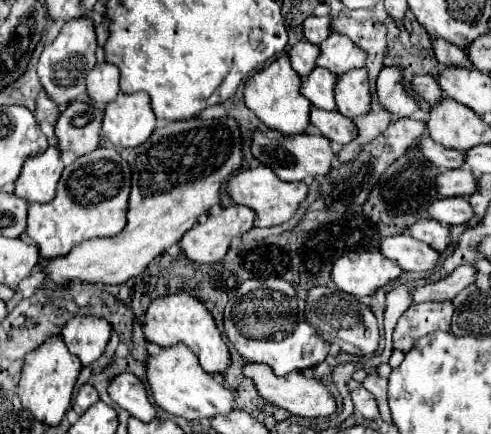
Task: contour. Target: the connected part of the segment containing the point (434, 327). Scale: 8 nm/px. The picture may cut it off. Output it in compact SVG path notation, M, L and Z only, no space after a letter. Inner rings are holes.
M452 301L418 303L410 305L394 329L394 349L412 349L414 343L432 331L450 331L450 317L454 311Z

